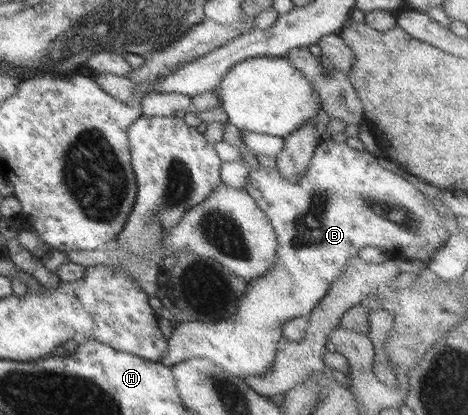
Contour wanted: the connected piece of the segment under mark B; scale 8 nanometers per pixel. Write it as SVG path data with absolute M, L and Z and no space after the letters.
M324 138L319 146L315 149L313 158L311 159L308 169L297 179L287 179L282 177L278 168L266 169L264 166L252 166L249 171L249 178L245 187L245 190L254 198L256 205L267 215L267 218L271 221L272 227L276 232L276 241L278 241L277 256L275 266L262 277L255 279L252 283L249 283L248 293L244 295L242 299L242 307L231 317L231 319L225 319L219 321L219 323L202 323L195 321L184 321L182 323L175 323L175 330L173 336L167 339L167 354L161 359L161 364L165 366L174 365L192 358L200 357L209 359L214 365L223 369L226 373L233 375L234 377L245 378L249 375L264 375L269 371L272 371L275 357L277 354L277 348L280 345L278 341L283 339L282 326L283 323L290 321L294 318L308 317L309 313L320 303L320 300L326 295L328 288L331 283L342 273L345 269L344 266L348 263L350 258L358 257L360 251L364 247L380 247L382 251L387 253L402 253L406 254L407 259L420 259L423 261L429 261L434 252L440 250L442 245L445 245L447 239L451 233L447 230L444 225L443 219L441 218L441 212L438 212L434 208L434 205L429 202L427 198L420 190L412 185L407 180L402 178L401 173L392 172L386 170L386 168L378 164L377 157L372 156L367 151L359 151L354 148L350 148L346 142L337 143L332 142L328 138Z

